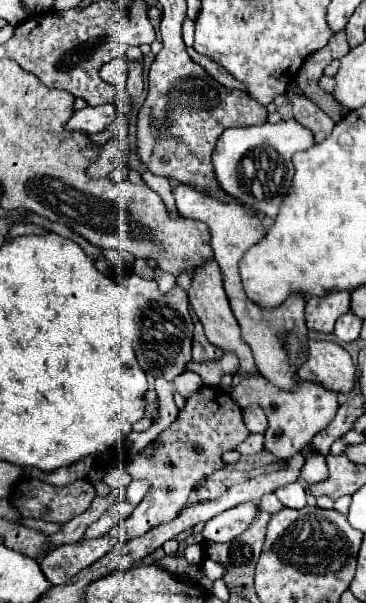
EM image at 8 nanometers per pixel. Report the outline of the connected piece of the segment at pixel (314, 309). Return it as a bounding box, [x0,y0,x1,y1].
[306,292,350,334]

